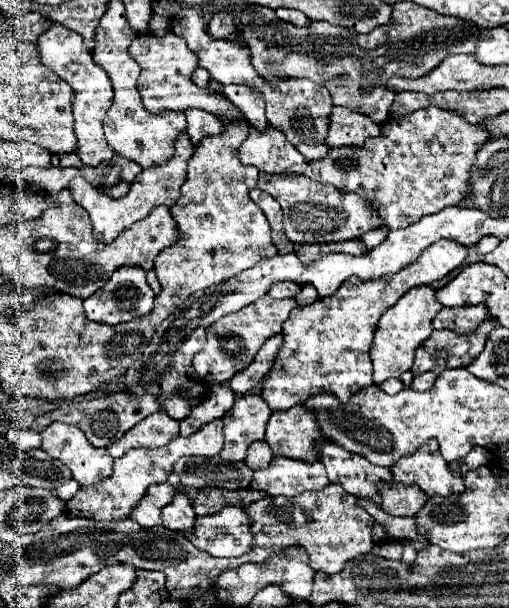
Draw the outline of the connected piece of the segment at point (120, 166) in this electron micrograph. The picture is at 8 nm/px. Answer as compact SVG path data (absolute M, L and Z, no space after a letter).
M113 155L113 159L103 161L97 167L81 167L81 171L83 177L103 193L111 197L123 197L129 191L133 179L141 173L141 165L127 157Z

